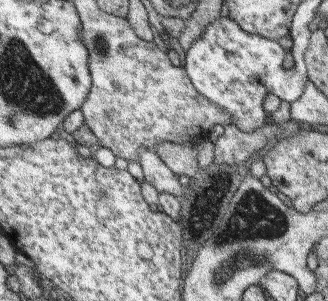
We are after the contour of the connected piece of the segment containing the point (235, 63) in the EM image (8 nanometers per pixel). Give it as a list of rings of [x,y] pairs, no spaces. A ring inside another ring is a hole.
[[[219,16],[217,21],[210,22],[204,34],[190,43],[185,52],[183,67],[192,87],[220,111],[228,113],[232,117],[230,124],[240,131],[248,132],[262,125],[264,109],[260,109],[260,99],[264,99],[264,95],[272,93],[288,104],[302,95],[303,84],[292,81],[288,71],[282,69],[282,47],[255,33],[246,33],[228,16]]]

